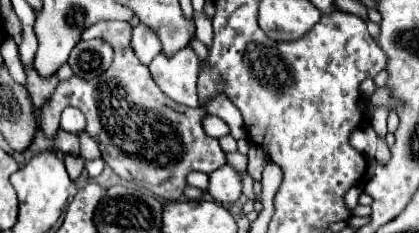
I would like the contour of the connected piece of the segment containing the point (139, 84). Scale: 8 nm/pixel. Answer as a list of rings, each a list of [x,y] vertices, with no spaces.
[[[100,21],[100,23],[96,23],[82,32],[81,39],[84,41],[96,38],[104,39],[106,43],[110,43],[114,49],[114,61],[104,75],[94,77],[92,81],[84,81],[80,77],[70,77],[68,81],[60,81],[52,99],[42,107],[40,125],[48,137],[54,137],[59,129],[62,109],[66,105],[78,107],[86,115],[88,135],[98,143],[104,161],[114,169],[116,175],[120,175],[122,179],[130,179],[130,175],[132,175],[132,179],[138,183],[154,185],[156,195],[160,199],[176,201],[178,197],[182,197],[182,191],[186,187],[186,175],[190,171],[220,169],[222,165],[226,165],[226,155],[218,145],[218,139],[204,133],[204,129],[202,129],[204,111],[194,111],[190,107],[180,105],[178,107],[180,113],[178,113],[172,107],[176,103],[162,97],[160,89],[156,89],[156,83],[152,81],[148,67],[144,67],[144,65],[140,65],[140,61],[136,61],[136,55],[132,53],[130,45],[128,45],[130,31],[132,31],[130,25],[124,21]]]

